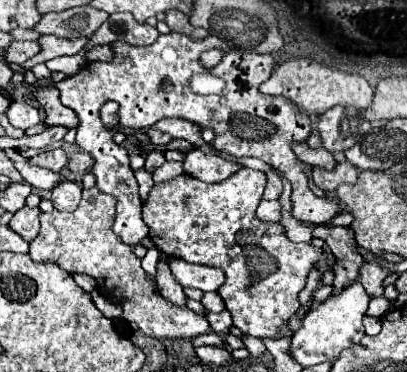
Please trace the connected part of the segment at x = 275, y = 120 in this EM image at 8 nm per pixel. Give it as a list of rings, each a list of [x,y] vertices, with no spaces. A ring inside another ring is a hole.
[[[161,34],[151,46],[131,46],[125,42],[111,44],[113,60],[111,62],[89,62],[81,68],[79,74],[69,76],[67,80],[53,84],[61,92],[63,106],[71,108],[79,118],[77,128],[77,144],[95,158],[93,174],[97,178],[97,188],[105,194],[117,198],[117,216],[113,224],[113,232],[129,246],[139,244],[149,228],[141,218],[141,198],[137,190],[137,180],[129,166],[127,152],[113,142],[113,132],[107,130],[101,122],[99,108],[109,100],[119,100],[119,122],[121,127],[134,130],[149,128],[157,124],[161,118],[183,118],[201,128],[211,128],[215,132],[213,146],[231,156],[255,156],[281,172],[293,186],[293,216],[311,224],[329,224],[337,214],[341,214],[341,206],[329,198],[317,198],[309,190],[309,182],[305,178],[305,162],[301,162],[293,150],[293,142],[305,142],[311,130],[309,114],[301,112],[291,100],[283,96],[265,96],[259,92],[259,84],[265,82],[273,68],[275,60],[269,54],[257,54],[247,50],[227,48],[219,36],[211,34],[205,40],[193,40],[185,34]],[[221,48],[225,50],[223,60],[211,70],[213,76],[225,80],[225,88],[219,94],[201,96],[195,94],[189,86],[191,76],[197,72],[205,72],[199,64],[199,56],[203,50]]]

